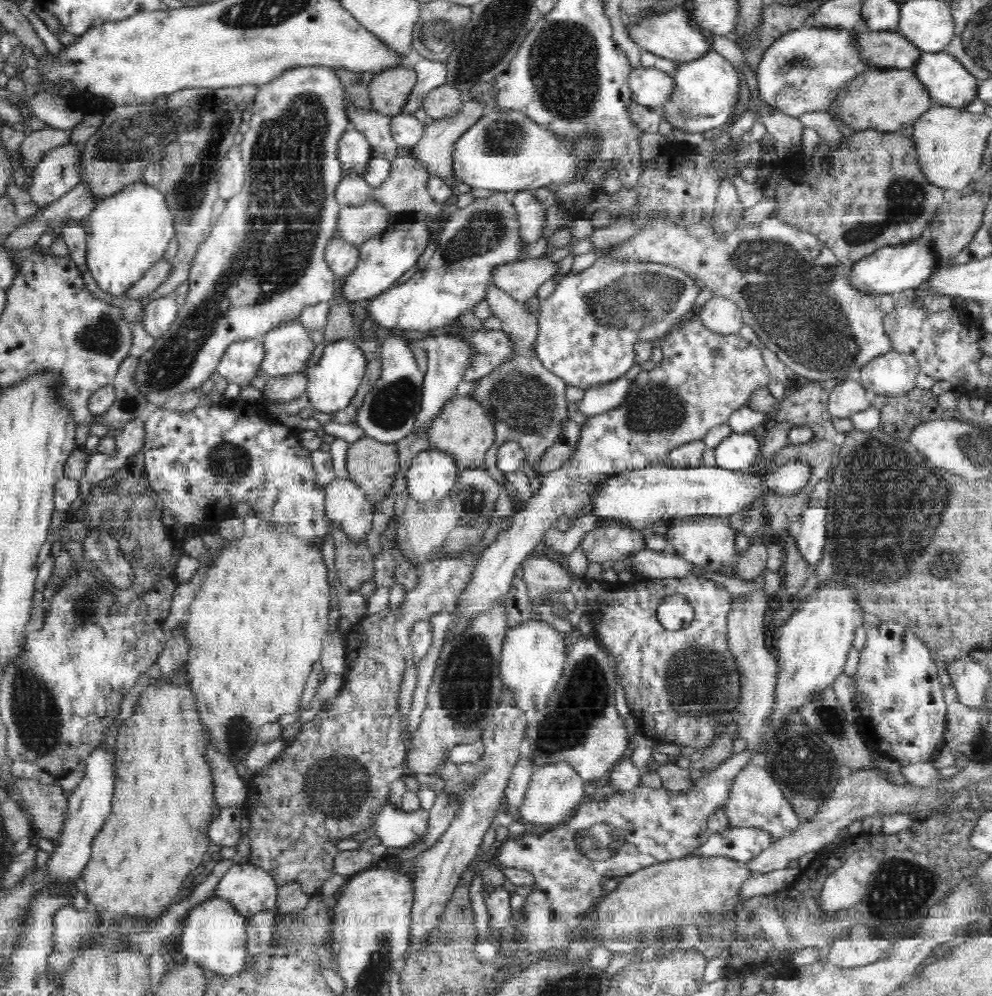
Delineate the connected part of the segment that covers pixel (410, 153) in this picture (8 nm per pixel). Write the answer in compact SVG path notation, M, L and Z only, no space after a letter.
M400 147L397 157L391 162L388 180L380 188L373 189L372 196L390 211L412 214L427 212L431 220L443 220L445 217L442 213L442 204L436 203L427 189L431 174L425 162L414 156L414 147Z

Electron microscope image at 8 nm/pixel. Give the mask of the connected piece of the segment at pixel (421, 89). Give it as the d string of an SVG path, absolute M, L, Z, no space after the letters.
M420 58L412 68L417 73L417 84L402 113L416 113L423 104L426 94L446 83L447 68L442 61Z

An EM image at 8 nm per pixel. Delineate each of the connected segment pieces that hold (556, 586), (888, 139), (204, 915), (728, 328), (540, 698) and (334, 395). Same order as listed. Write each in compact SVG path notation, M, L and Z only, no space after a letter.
M531 555L522 566L530 606L534 598L540 598L555 591L570 590L572 586L570 573L561 564L550 559Z
M876 130L858 131L846 139L842 150L826 154L822 143L817 150L812 169L781 182L775 198L782 206L774 216L818 235L845 267L883 246L898 247L917 241L926 234L930 221L944 203L943 189L933 185L922 173L910 137Z
M215 894L198 902L182 918L184 926L180 939L181 952L188 959L213 972L230 976L242 970L246 958L246 921L229 898Z
M728 297L708 298L693 315L704 328L723 335L738 333L744 324L737 304Z
M530 620L509 628L504 634L498 652L499 678L504 696L510 696L518 710L540 710L546 708L558 680L561 678L565 660L563 636L545 622Z
M336 341L332 346L324 347L323 356L306 375L306 396L309 404L318 412L334 414L346 410L354 400L366 372L365 354L352 341Z

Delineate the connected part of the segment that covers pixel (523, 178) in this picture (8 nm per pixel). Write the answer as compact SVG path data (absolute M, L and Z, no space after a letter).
M491 110L477 123L454 144L450 160L457 182L464 182L472 188L514 193L544 187L550 182L570 180L574 176L580 153L574 153L571 146L561 144L550 132L522 114L499 114Z

